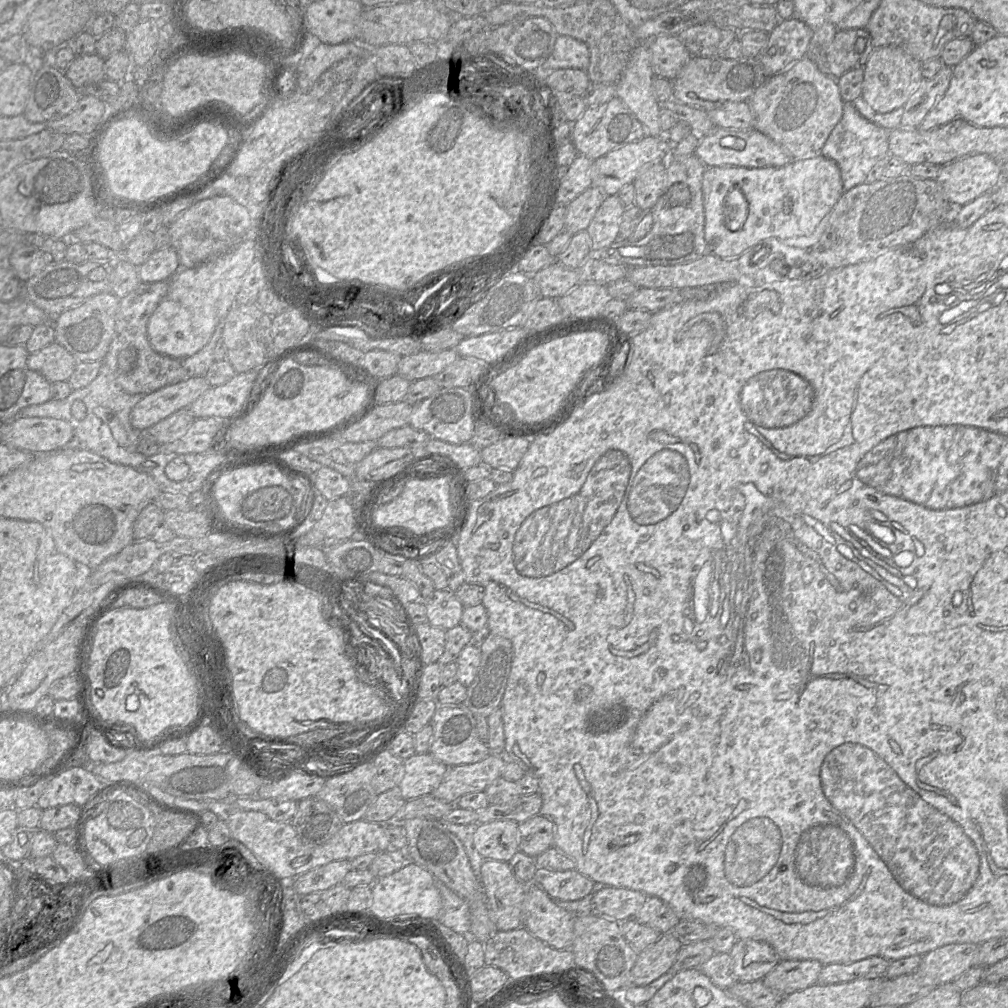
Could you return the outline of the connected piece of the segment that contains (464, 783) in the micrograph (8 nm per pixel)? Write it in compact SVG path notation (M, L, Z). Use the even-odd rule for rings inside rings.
M489 754L483 760L448 767L437 788L431 793L448 803L455 803L465 794L481 792L502 776L507 758L504 755Z

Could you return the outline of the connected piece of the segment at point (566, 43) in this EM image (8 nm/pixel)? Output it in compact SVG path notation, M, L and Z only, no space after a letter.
M558 35L553 51L542 64L543 71L574 68L587 71L590 63L588 46L570 36Z

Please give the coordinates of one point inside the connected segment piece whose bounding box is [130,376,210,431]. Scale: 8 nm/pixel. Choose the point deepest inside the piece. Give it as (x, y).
(153, 407)

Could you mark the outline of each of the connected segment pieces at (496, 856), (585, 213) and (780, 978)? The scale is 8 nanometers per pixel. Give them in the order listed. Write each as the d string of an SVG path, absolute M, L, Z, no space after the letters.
M494 820L478 825L473 844L484 859L509 862L519 851L518 825L513 820Z
M590 186L566 205L564 231L576 234L586 230L607 195L602 189Z
M813 959L780 960L762 981L786 996L815 984L822 968L823 964Z

